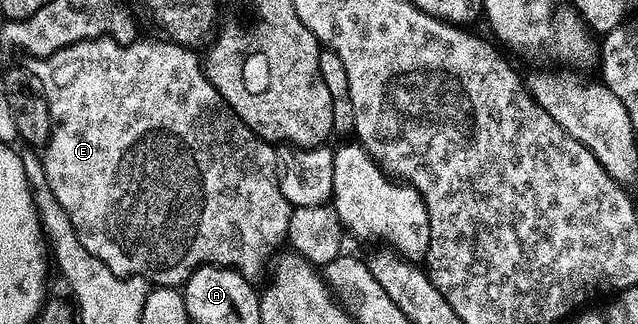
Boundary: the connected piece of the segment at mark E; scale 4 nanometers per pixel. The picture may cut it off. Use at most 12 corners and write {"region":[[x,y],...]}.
{"region":[[171,40],[31,59],[43,181],[119,278],[256,280],[277,147]]}

